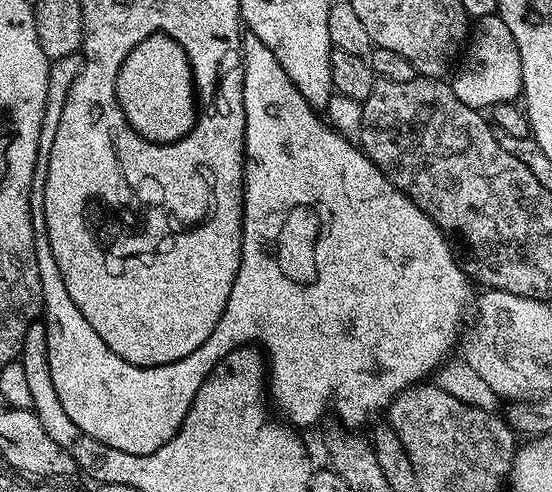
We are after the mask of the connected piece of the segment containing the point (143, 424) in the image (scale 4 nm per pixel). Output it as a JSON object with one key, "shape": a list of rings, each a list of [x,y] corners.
{"shape":[[[249,31],[242,35],[242,55],[244,58],[244,115],[246,116],[246,172],[244,174],[244,196],[242,199],[242,258],[236,275],[236,283],[232,283],[232,295],[228,295],[228,303],[224,315],[220,315],[220,323],[216,323],[216,331],[192,351],[192,355],[184,355],[176,363],[168,363],[160,367],[136,367],[100,339],[96,331],[92,331],[88,319],[80,315],[76,303],[72,303],[68,295],[68,287],[64,287],[64,279],[60,273],[60,267],[56,265],[56,259],[52,253],[52,247],[48,241],[48,235],[42,231],[36,236],[36,259],[40,267],[40,283],[42,284],[42,308],[48,335],[48,367],[52,367],[52,387],[56,387],[56,395],[60,399],[60,407],[84,435],[92,435],[100,439],[108,447],[116,447],[116,451],[124,451],[128,455],[148,455],[164,443],[168,443],[178,434],[178,428],[184,423],[186,413],[194,402],[194,397],[200,391],[204,379],[228,355],[240,345],[254,345],[257,343],[264,350],[268,358],[268,383],[272,401],[278,404],[277,412],[291,426],[303,427],[302,425],[314,425],[326,413],[326,408],[331,405],[338,412],[338,417],[343,421],[343,426],[358,427],[369,419],[373,413],[389,410],[395,397],[399,397],[406,389],[413,389],[415,385],[425,382],[426,377],[435,372],[451,356],[454,344],[459,344],[458,328],[462,325],[462,312],[466,309],[466,300],[470,297],[470,281],[466,278],[464,270],[458,266],[454,258],[454,249],[450,246],[451,238],[443,233],[412,199],[408,199],[403,193],[389,181],[372,163],[372,159],[362,152],[361,148],[351,138],[342,136],[338,130],[331,127],[320,116],[319,110],[314,109],[306,102],[304,95],[296,91],[296,83],[288,79],[284,67],[276,63],[276,55],[256,39],[256,35]]]}

